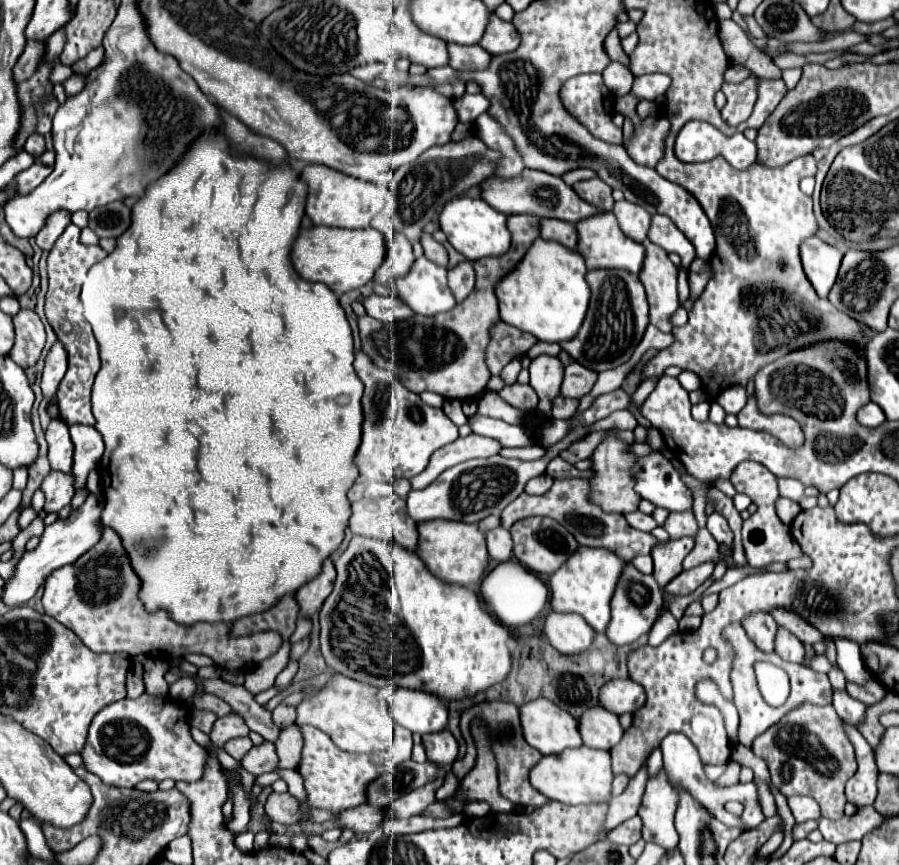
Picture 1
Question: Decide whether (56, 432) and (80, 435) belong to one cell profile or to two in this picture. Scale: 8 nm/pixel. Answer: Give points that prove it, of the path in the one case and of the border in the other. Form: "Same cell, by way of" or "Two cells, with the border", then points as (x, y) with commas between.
Two cells, with the border (68, 426), (71, 441), (74, 445), (74, 455), (71, 474)

